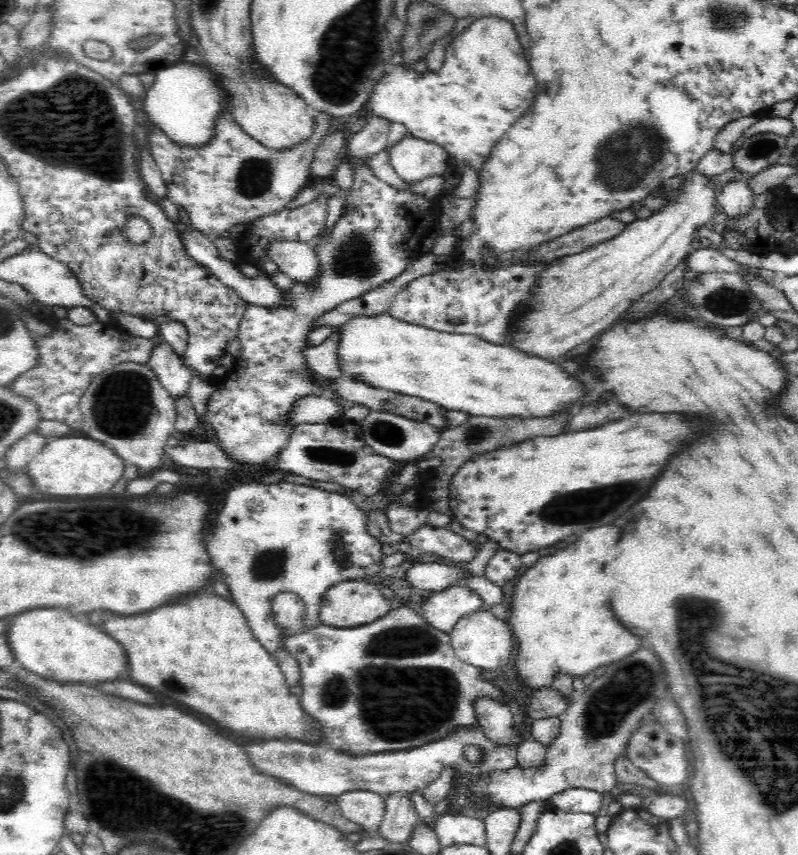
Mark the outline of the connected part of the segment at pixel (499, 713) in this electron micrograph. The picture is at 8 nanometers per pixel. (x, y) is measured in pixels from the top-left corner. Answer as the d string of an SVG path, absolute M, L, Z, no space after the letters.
M482 696L476 700L475 708L477 724L490 741L504 745L522 742L520 735L514 731L514 718L507 704Z

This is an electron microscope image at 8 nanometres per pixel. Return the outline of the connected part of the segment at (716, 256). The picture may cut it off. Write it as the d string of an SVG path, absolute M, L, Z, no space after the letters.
M701 243L700 247L695 247L689 255L683 259L689 270L700 273L707 272L731 272L731 273L756 273L759 275L760 268L747 268L745 265L726 257L720 251L713 249L712 246Z

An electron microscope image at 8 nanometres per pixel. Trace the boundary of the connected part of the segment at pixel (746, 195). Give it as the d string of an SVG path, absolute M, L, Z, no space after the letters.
M746 180L730 182L722 188L717 202L730 219L742 219L748 215L754 206L754 192Z

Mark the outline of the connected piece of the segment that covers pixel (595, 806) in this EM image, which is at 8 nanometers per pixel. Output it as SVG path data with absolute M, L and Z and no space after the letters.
M571 788L555 794L550 802L552 807L569 813L594 814L600 810L601 793L581 788Z

